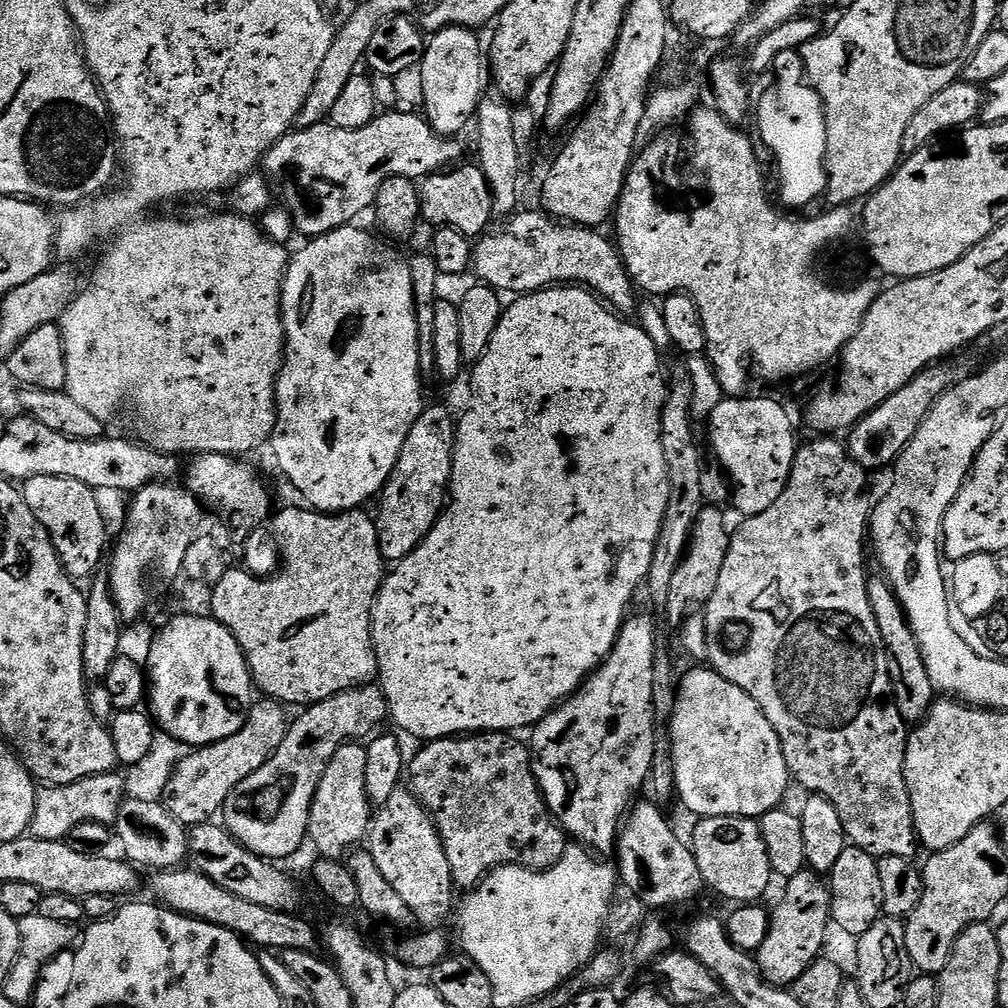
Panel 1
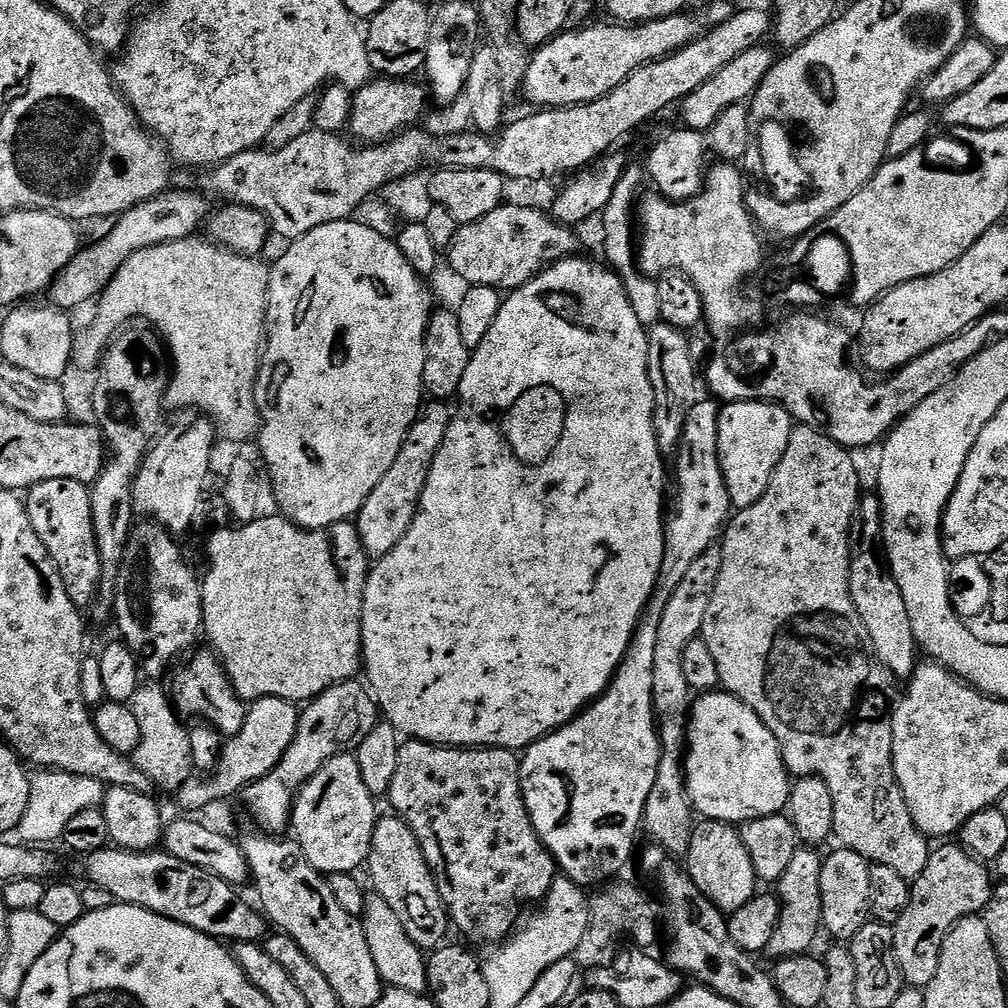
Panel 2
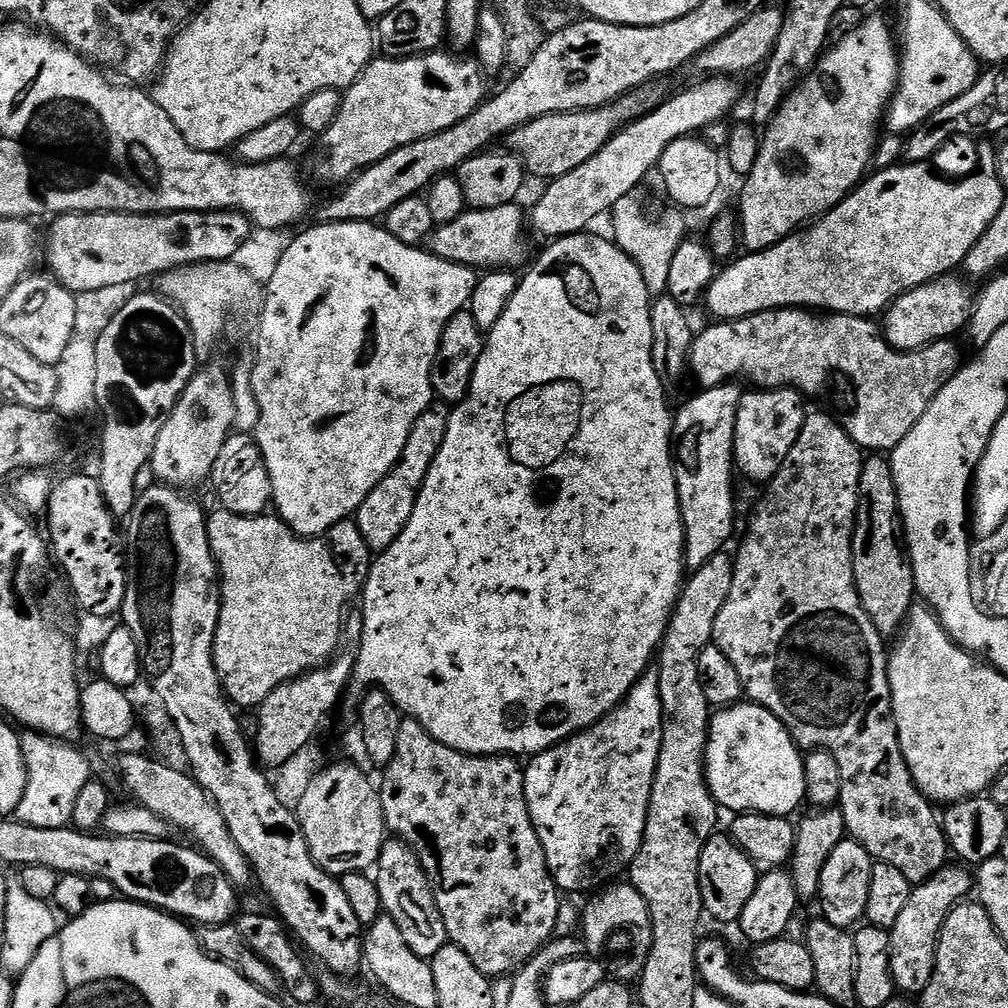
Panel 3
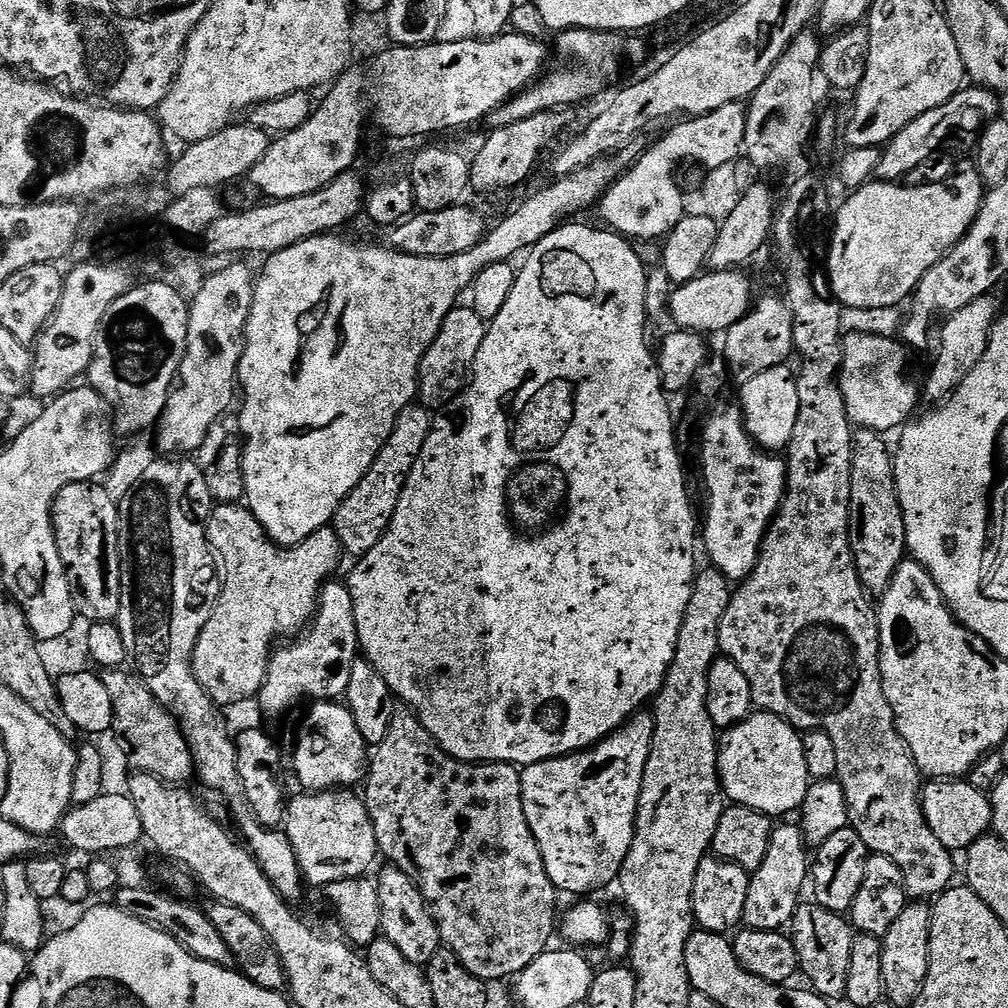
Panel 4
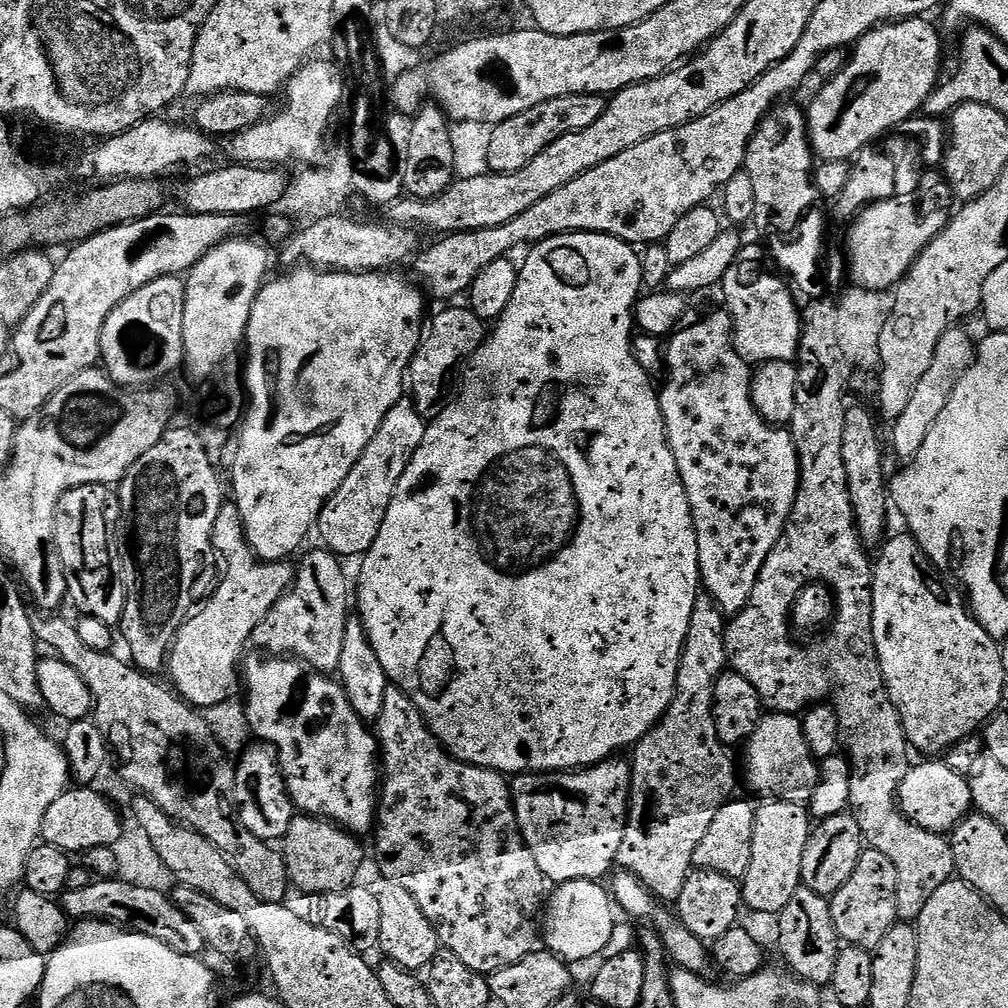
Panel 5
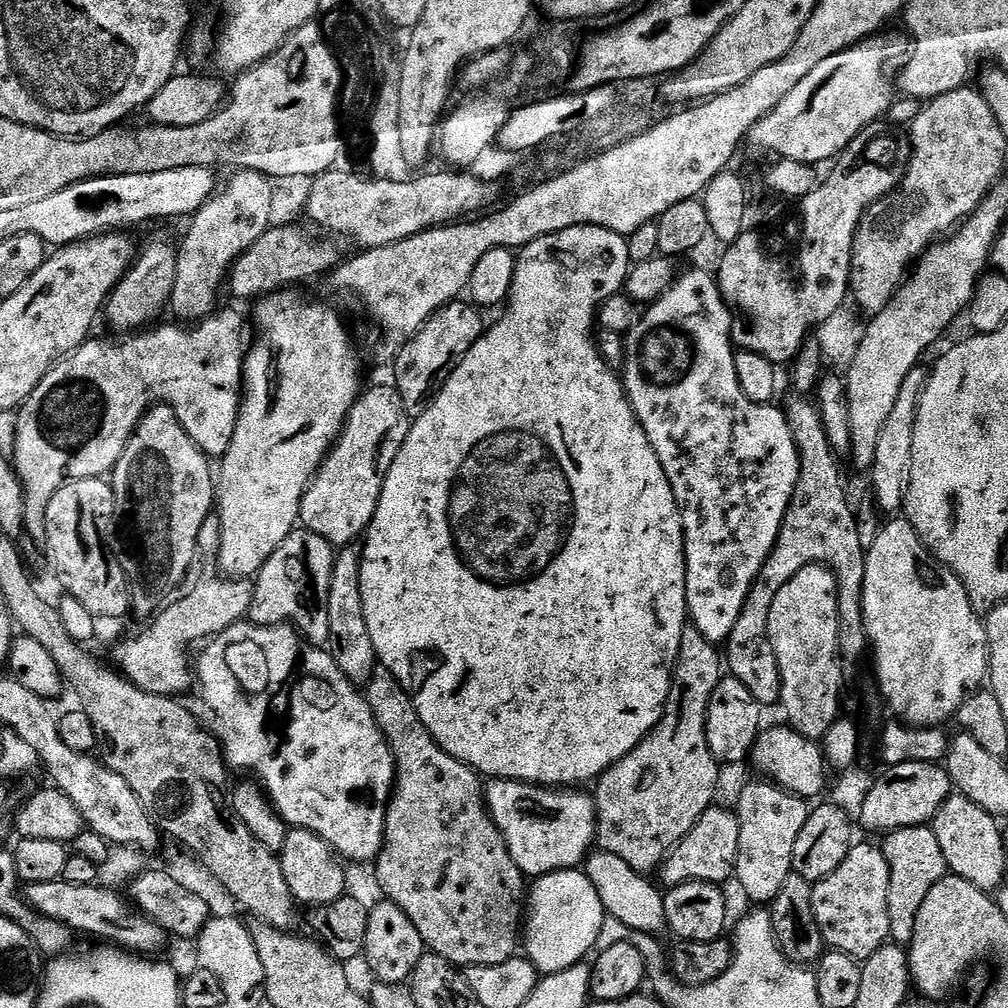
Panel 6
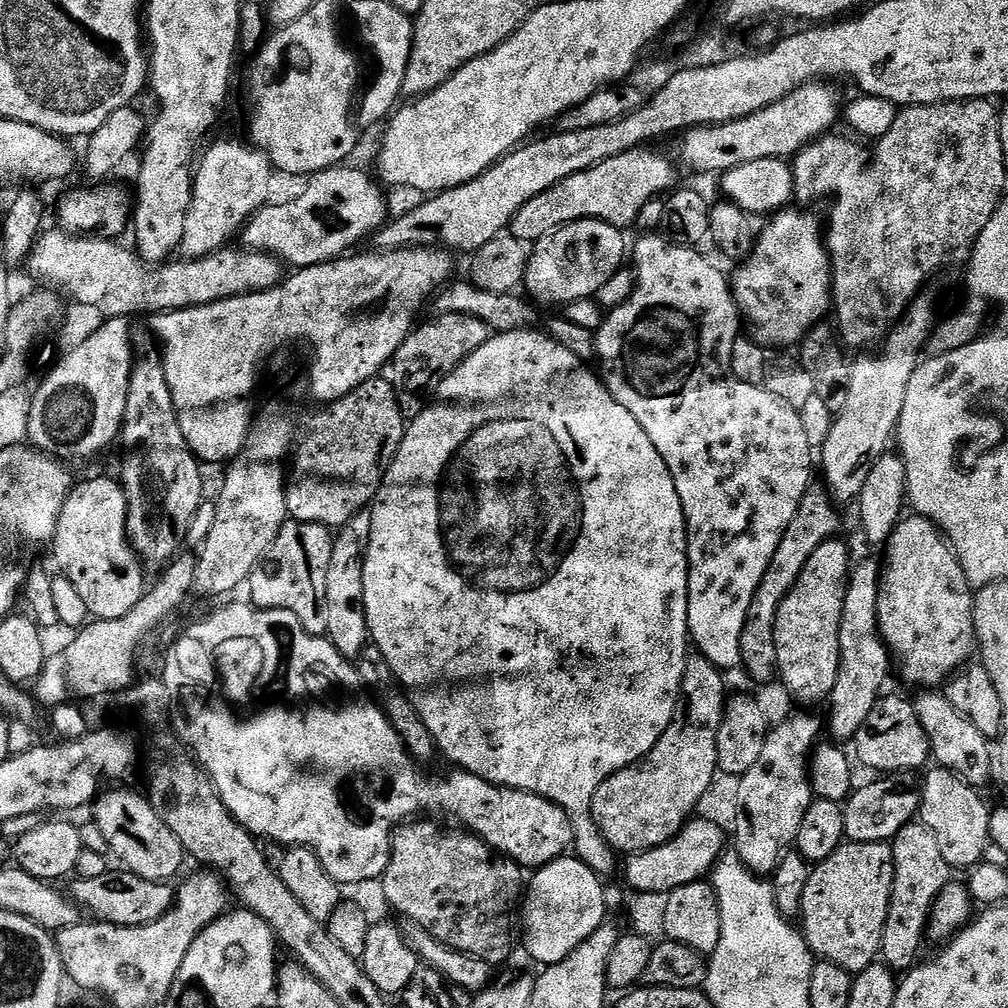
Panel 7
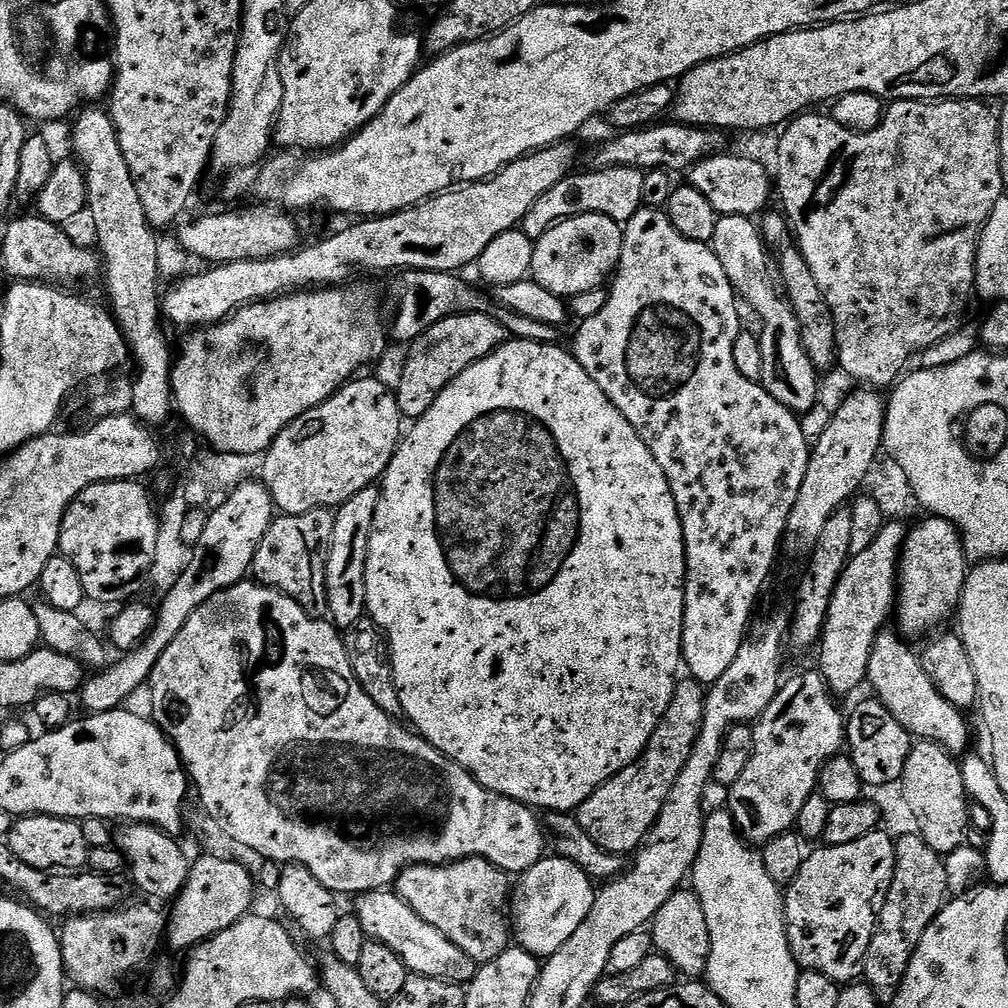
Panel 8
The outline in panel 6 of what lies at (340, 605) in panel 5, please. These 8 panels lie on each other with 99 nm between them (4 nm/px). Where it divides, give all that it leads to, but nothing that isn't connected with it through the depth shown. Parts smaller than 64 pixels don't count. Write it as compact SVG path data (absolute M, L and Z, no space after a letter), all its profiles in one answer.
M307 530L291 532L286 542L282 542L282 546L270 554L262 570L256 573L247 619L267 628L289 624L309 645L327 645L332 639L328 603L335 562L334 545L326 542L326 538Z

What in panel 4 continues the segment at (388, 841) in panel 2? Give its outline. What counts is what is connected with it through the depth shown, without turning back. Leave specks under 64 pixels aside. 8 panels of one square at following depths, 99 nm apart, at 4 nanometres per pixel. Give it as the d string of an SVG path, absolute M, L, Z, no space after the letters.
M388 868L380 878L378 877L381 925L387 939L394 941L398 950L406 954L406 958L424 966L442 947L440 928L436 924L436 917L432 915L430 905L425 900L423 892L420 891L417 881L409 873L408 876L400 868Z

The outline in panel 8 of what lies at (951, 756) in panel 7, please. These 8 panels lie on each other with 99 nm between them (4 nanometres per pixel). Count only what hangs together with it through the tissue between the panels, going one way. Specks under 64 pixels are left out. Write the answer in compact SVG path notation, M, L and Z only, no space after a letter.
M881 630L876 633L876 641L868 655L867 683L872 683L875 699L884 704L886 710L917 741L929 740L953 754L965 751L968 744L968 728L961 709L954 707L930 682L930 678L920 667L920 657L911 652L905 641L895 631Z

